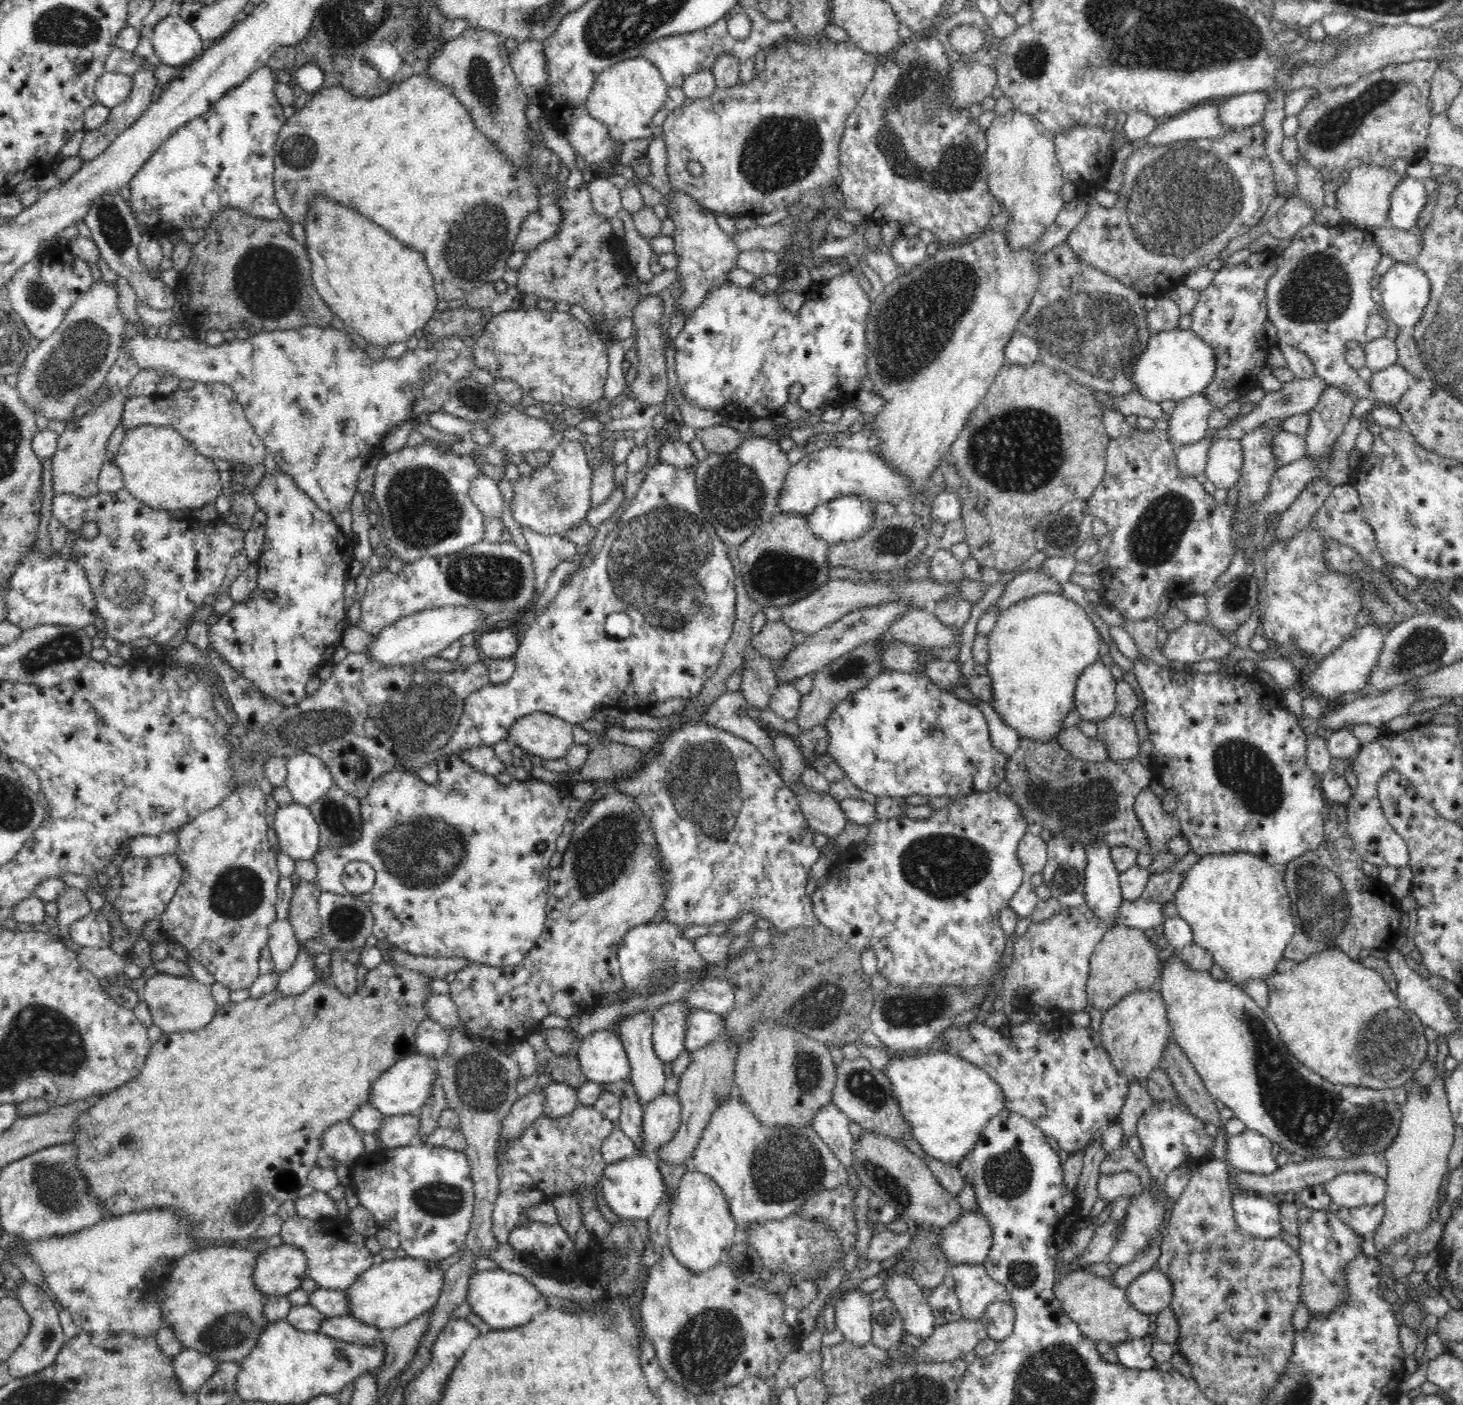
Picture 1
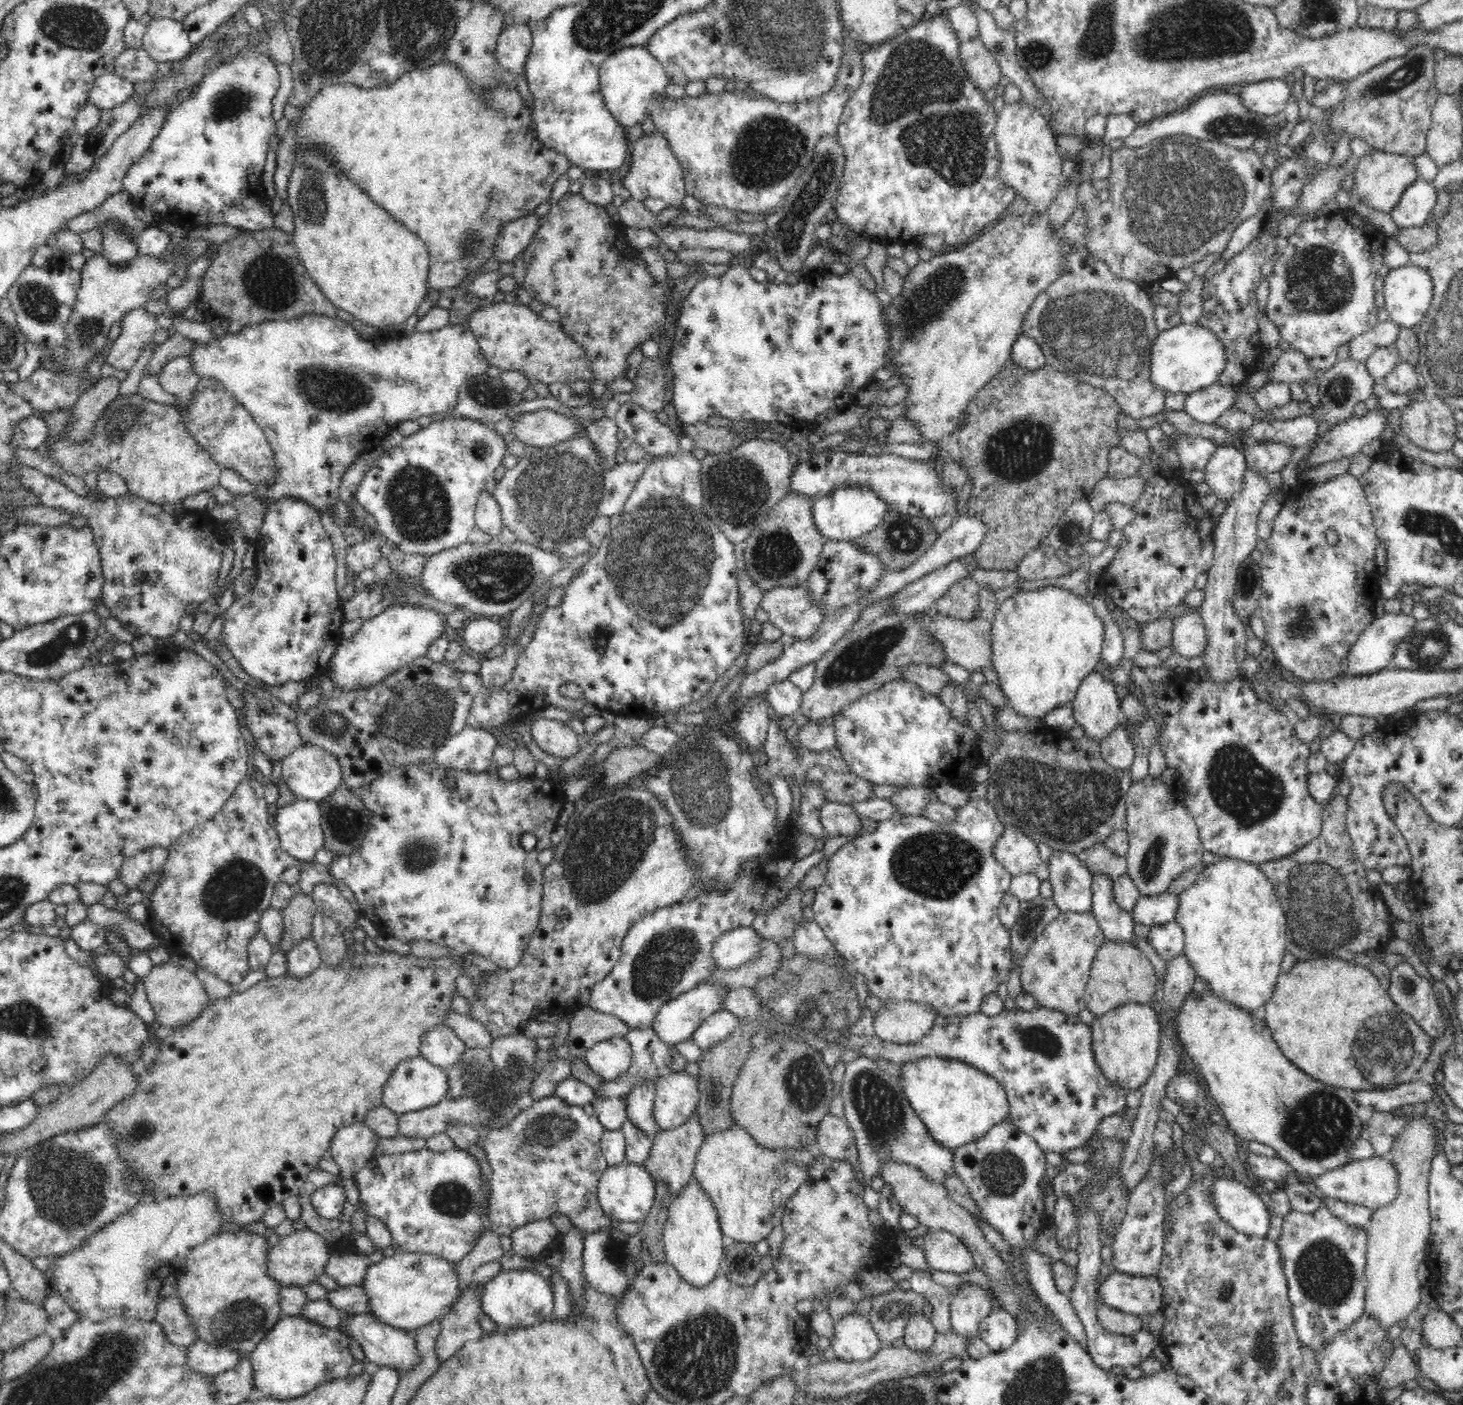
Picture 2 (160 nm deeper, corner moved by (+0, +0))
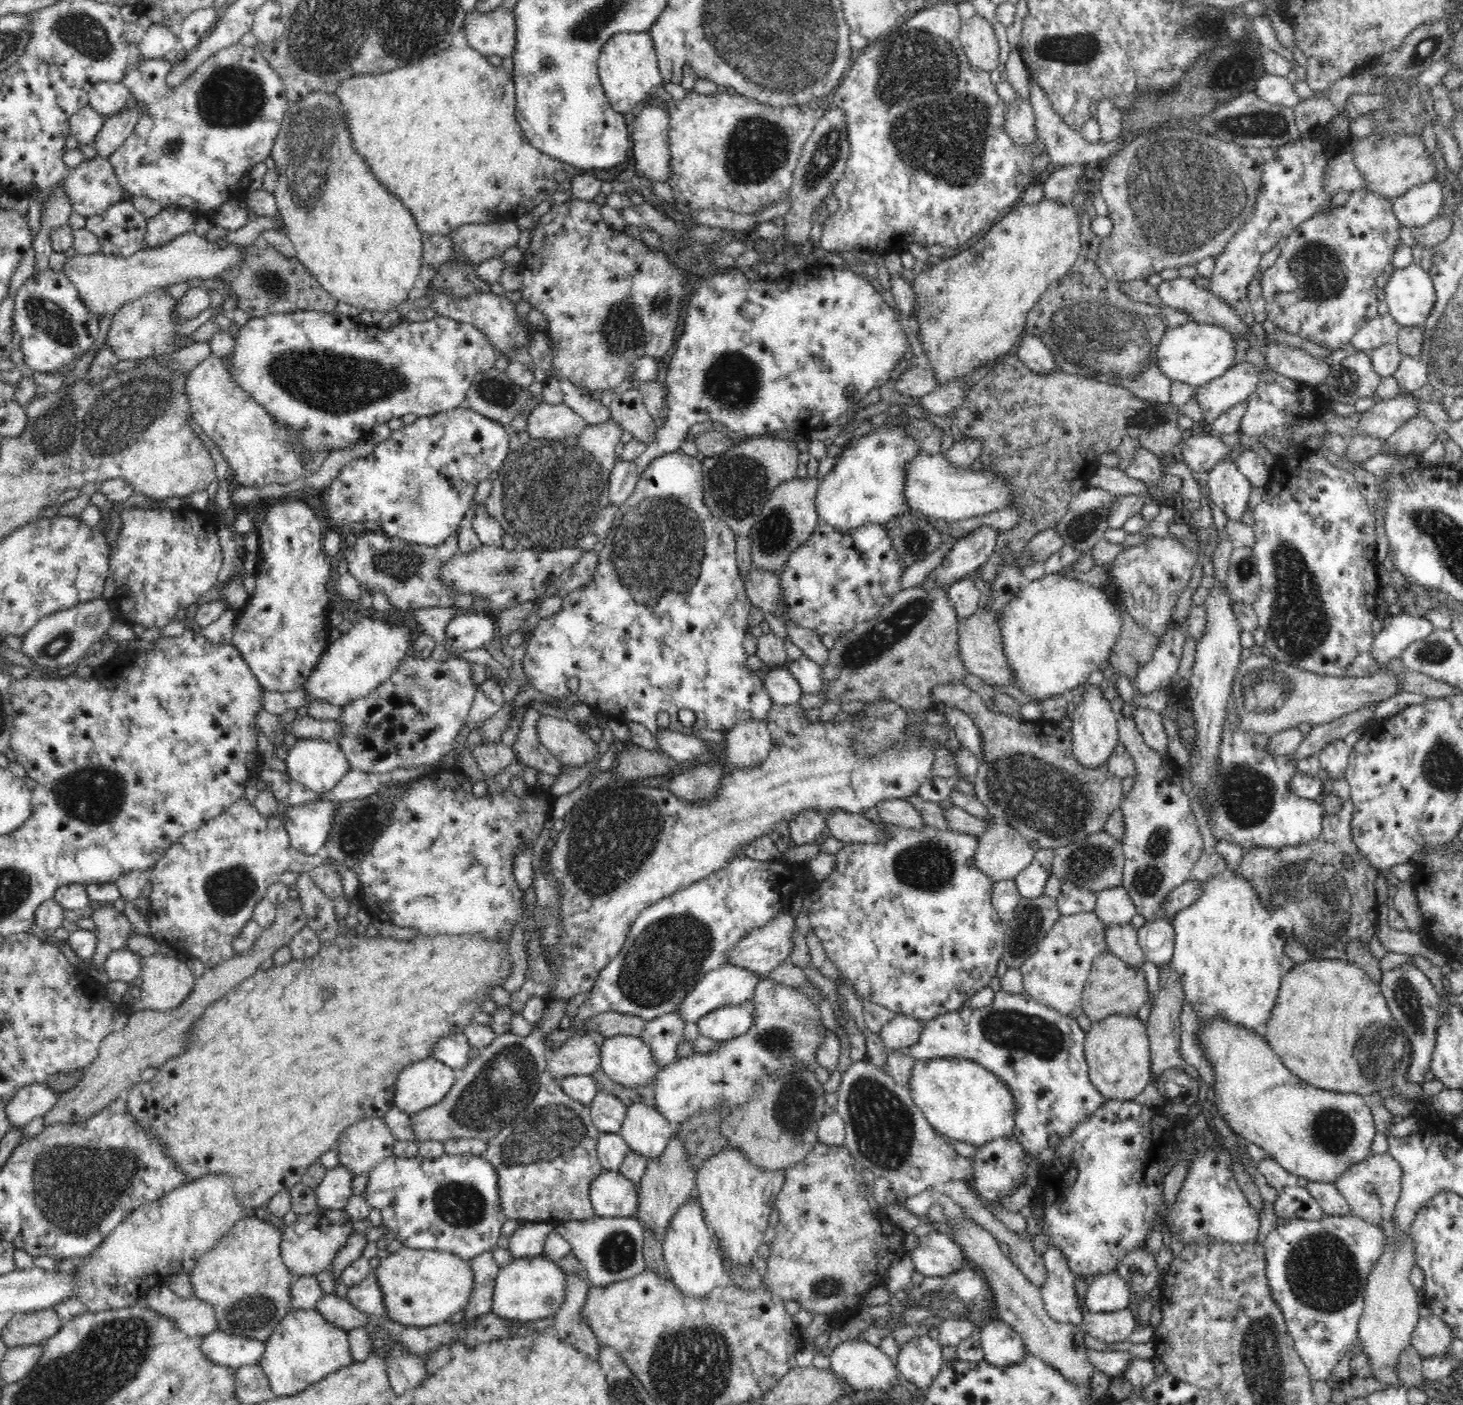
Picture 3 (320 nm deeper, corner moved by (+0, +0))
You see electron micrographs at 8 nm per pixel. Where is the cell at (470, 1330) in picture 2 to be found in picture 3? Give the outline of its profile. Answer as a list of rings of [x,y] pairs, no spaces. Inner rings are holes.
[[[493,1251],[480,1253],[470,1260],[474,1273],[474,1291],[465,1308],[463,1322],[473,1323],[479,1316],[492,1310],[492,1300],[498,1271],[501,1269],[492,1257]]]

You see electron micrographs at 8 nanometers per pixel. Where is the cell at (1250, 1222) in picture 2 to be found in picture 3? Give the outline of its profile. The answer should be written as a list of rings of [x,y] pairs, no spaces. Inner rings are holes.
[[[1134,1099],[1106,1100],[1103,1102],[1101,1107],[1098,1107],[1090,1115],[1090,1118],[1087,1118],[1085,1121],[1080,1121],[1076,1126],[1073,1126],[1069,1135],[1062,1137],[1061,1141],[1054,1145],[1053,1149],[1056,1151],[1054,1152],[1054,1158],[1049,1162],[1044,1163],[1040,1168],[1038,1175],[1038,1192],[1034,1193],[1030,1204],[1032,1208],[1035,1206],[1036,1209],[1040,1210],[1043,1215],[1044,1222],[1041,1223],[1041,1227],[1042,1230],[1046,1232],[1046,1236],[1048,1236],[1049,1246],[1055,1246],[1055,1248],[1059,1248],[1064,1253],[1070,1270],[1075,1274],[1079,1282],[1087,1283],[1097,1275],[1116,1271],[1118,1264],[1120,1264],[1120,1260],[1122,1260],[1128,1252],[1132,1252],[1132,1250],[1138,1248],[1138,1246],[1144,1246],[1144,1244],[1147,1244],[1148,1234],[1152,1232],[1152,1228],[1155,1225],[1160,1225],[1161,1228],[1167,1224],[1168,1227],[1170,1227],[1171,1236],[1179,1236],[1180,1240],[1185,1244],[1190,1244],[1190,1242],[1202,1244],[1204,1240],[1219,1240],[1220,1242],[1238,1243],[1246,1243],[1256,1240],[1256,1235],[1258,1235],[1260,1227],[1259,1213],[1256,1211],[1256,1208],[1248,1202],[1243,1191],[1238,1187],[1237,1179],[1233,1174],[1234,1158],[1230,1156],[1226,1149],[1220,1150],[1219,1152],[1218,1145],[1216,1145],[1216,1140],[1219,1142],[1221,1141],[1218,1132],[1211,1124],[1210,1118],[1207,1119],[1207,1123],[1208,1126],[1205,1129],[1205,1132],[1197,1132],[1195,1135],[1192,1135],[1186,1132],[1186,1128],[1190,1126],[1190,1119],[1187,1119],[1186,1117],[1178,1117],[1172,1121],[1162,1115],[1162,1109],[1148,1108],[1146,1105],[1142,1106],[1137,1104]],[[1188,1140],[1192,1140],[1192,1144],[1194,1144],[1196,1158],[1194,1158],[1194,1162],[1192,1162],[1190,1168],[1188,1168],[1186,1182],[1184,1182],[1184,1186],[1180,1188],[1180,1192],[1178,1192],[1178,1196],[1176,1196],[1176,1202],[1172,1205],[1166,1205],[1163,1196],[1163,1170],[1166,1168],[1166,1162],[1168,1162],[1168,1156],[1170,1156],[1170,1154],[1180,1153],[1179,1157],[1180,1159],[1182,1158],[1182,1152],[1186,1150],[1186,1142],[1188,1142]]]

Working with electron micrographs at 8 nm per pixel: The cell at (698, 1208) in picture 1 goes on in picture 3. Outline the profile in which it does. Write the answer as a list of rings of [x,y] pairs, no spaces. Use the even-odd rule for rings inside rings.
[[[690,1198],[683,1208],[672,1218],[665,1232],[663,1257],[678,1291],[686,1297],[706,1297],[718,1286],[724,1286],[726,1272],[722,1254],[712,1230],[708,1229],[700,1202]]]

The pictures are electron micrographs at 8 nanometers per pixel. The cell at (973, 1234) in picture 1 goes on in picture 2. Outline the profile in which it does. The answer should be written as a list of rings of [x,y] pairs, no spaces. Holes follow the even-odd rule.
[[[932,1231],[923,1237],[923,1252],[929,1268],[942,1272],[970,1272],[974,1267],[972,1253],[954,1234]]]

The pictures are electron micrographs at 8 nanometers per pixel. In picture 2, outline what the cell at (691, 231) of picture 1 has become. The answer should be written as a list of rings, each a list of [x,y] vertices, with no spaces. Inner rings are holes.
[[[656,128],[653,133],[643,133],[633,142],[630,176],[624,178],[624,189],[631,193],[631,199],[644,201],[648,198],[664,200],[667,206],[686,210],[683,199],[688,196],[685,190],[682,165],[670,149],[666,137]]]

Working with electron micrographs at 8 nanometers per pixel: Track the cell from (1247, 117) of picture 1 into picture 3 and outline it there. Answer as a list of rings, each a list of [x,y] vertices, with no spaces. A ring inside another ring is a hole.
[[[1267,72],[1258,78],[1254,93],[1270,104],[1283,104],[1293,107],[1301,101],[1294,85],[1288,81],[1287,77],[1276,76]]]

